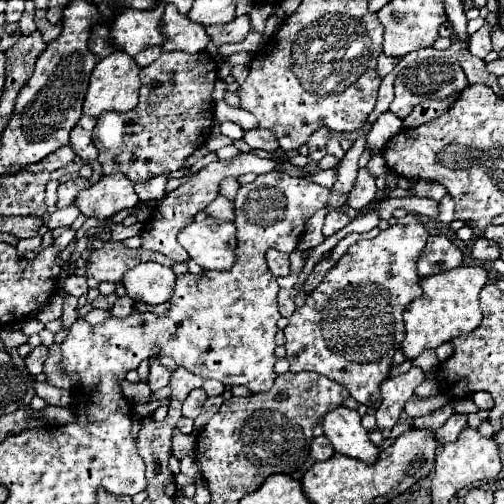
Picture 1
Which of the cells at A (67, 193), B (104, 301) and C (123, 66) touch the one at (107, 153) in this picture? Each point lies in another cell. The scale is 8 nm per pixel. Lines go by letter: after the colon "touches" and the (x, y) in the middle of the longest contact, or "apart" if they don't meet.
A: apart
B: apart
C: touches (132, 108)

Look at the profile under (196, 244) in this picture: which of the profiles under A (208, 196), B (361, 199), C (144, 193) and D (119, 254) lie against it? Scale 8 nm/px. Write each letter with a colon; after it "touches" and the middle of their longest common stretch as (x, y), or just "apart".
A: touches (179, 242)
B: apart
C: apart
D: apart

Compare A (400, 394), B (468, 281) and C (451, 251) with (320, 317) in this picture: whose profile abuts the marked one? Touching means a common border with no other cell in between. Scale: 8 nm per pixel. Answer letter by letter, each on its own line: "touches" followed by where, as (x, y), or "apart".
A: touches (380, 393)
B: touches (405, 309)
C: touches (419, 257)

